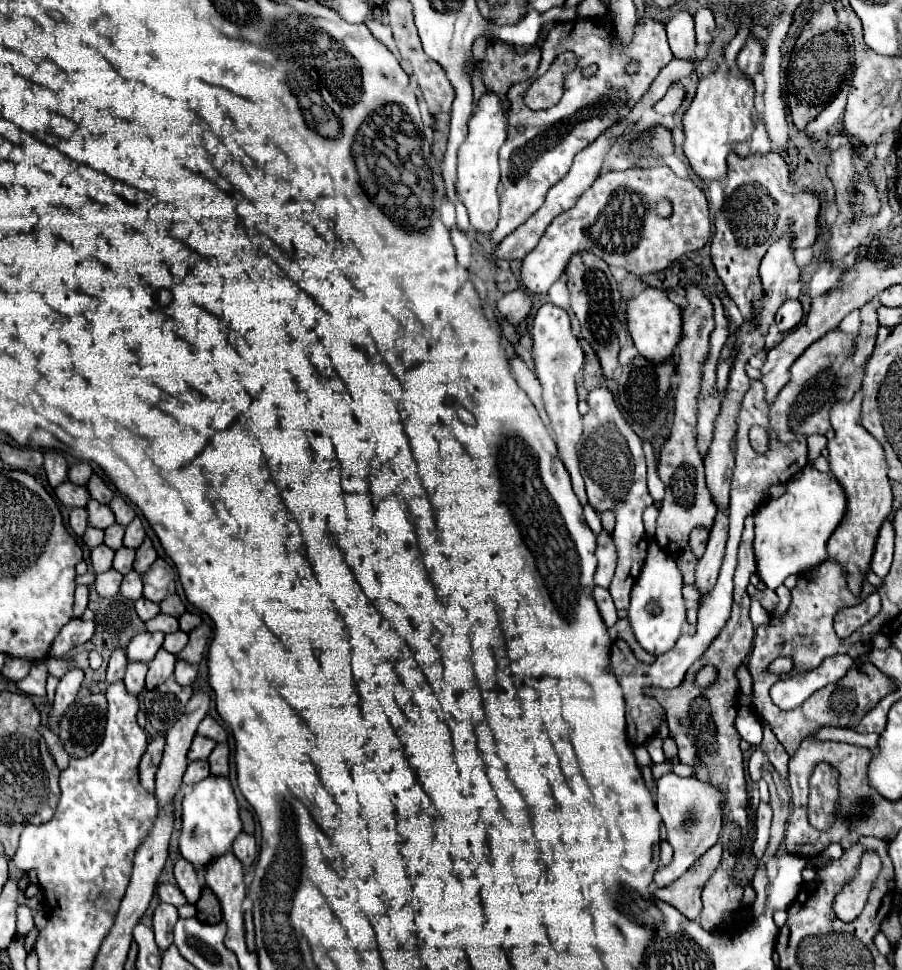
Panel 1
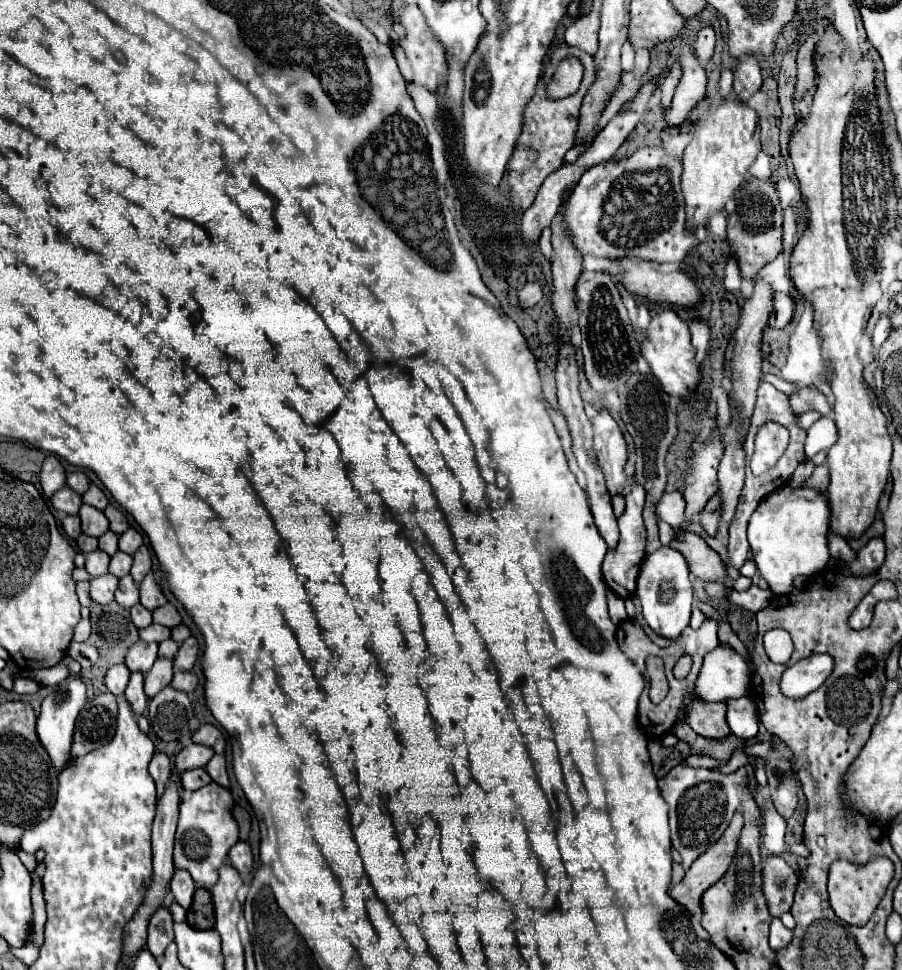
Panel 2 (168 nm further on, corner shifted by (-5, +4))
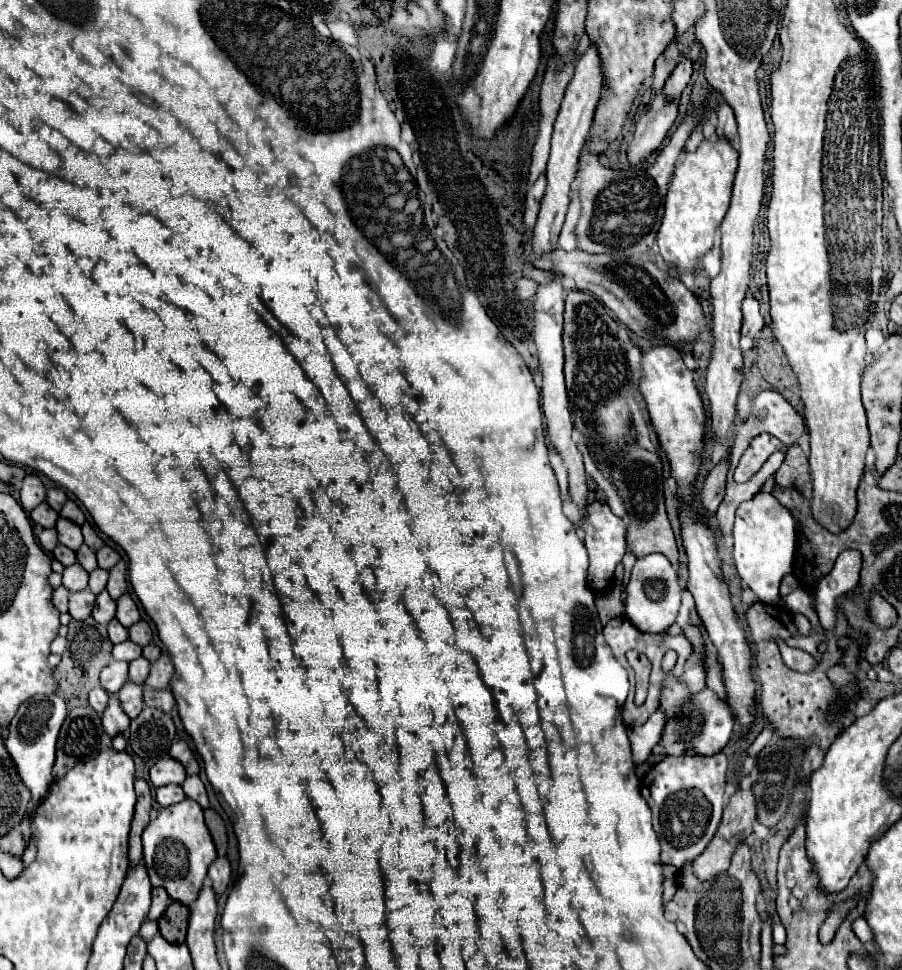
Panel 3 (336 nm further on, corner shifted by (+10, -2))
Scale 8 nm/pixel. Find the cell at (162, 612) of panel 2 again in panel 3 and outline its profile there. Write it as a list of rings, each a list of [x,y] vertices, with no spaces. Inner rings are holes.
[[[138,621],[136,625],[132,625],[130,629],[128,629],[128,633],[130,633],[130,639],[134,641],[134,643],[138,643],[138,645],[148,645],[150,641],[152,641],[152,627],[146,623],[146,621]]]

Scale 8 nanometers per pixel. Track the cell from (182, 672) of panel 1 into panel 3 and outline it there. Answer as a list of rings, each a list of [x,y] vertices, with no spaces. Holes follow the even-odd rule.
[[[144,689],[144,703],[156,709],[162,709],[164,713],[170,713],[176,701],[170,689]]]

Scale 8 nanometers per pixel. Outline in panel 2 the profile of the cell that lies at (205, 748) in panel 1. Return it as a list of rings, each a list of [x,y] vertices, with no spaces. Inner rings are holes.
[[[187,743],[177,755],[175,755],[175,769],[179,773],[189,771],[189,769],[197,769],[197,767],[205,767],[205,763],[213,757],[213,751],[203,747],[203,745],[195,745],[195,743]]]

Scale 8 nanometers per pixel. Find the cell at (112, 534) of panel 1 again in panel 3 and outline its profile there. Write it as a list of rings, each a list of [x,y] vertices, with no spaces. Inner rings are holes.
[[[82,545],[82,547],[76,551],[76,557],[78,557],[78,561],[82,563],[82,567],[84,567],[88,573],[98,567],[98,563],[96,563],[96,551],[94,551],[94,549],[88,549],[88,545]]]

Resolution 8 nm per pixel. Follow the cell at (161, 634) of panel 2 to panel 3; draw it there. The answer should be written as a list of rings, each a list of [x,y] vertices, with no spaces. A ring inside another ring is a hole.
[[[128,639],[128,641],[120,643],[120,645],[114,645],[112,655],[114,655],[114,659],[118,659],[118,661],[134,661],[134,659],[138,659],[138,657],[142,655],[142,647]]]

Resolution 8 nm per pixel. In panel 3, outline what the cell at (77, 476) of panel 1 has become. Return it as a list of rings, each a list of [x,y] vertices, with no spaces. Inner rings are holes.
[[[54,487],[54,489],[48,489],[48,495],[46,495],[46,501],[48,501],[48,505],[52,505],[52,509],[56,509],[56,511],[60,511],[62,509],[62,505],[66,503],[66,493],[60,489],[60,487]]]

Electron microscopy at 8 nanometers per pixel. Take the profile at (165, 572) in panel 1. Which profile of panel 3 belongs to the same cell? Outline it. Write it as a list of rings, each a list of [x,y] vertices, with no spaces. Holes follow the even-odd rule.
[[[124,593],[118,601],[116,601],[118,609],[116,609],[116,619],[124,625],[124,627],[130,627],[134,625],[136,621],[140,621],[140,611],[136,607],[136,603],[132,601],[130,593]]]

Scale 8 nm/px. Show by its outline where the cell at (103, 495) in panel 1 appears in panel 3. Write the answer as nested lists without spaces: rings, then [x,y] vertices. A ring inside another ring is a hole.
[[[70,499],[64,503],[64,507],[62,507],[62,511],[60,511],[60,517],[66,517],[66,519],[78,523],[78,525],[82,525],[82,523],[86,521],[84,511],[78,507],[76,501],[70,501]]]

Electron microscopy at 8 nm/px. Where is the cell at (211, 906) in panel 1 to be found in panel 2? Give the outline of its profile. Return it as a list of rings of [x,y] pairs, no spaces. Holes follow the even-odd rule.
[[[197,889],[193,903],[187,911],[187,923],[193,929],[211,929],[215,925],[215,913],[211,903],[211,893],[207,889]]]

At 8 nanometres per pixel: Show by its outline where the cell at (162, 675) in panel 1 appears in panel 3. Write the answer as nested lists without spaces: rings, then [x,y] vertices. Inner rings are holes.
[[[128,681],[128,683],[124,683],[124,687],[118,693],[120,703],[122,703],[122,709],[126,711],[126,715],[130,719],[138,717],[140,711],[142,711],[142,707],[144,707],[142,691],[144,691],[144,685],[136,685],[134,681]]]

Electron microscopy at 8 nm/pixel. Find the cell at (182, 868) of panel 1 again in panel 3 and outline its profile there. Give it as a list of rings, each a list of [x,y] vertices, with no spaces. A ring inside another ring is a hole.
[[[156,887],[152,893],[152,907],[148,913],[148,919],[160,919],[164,915],[164,909],[170,905],[170,897],[166,893],[166,889]]]

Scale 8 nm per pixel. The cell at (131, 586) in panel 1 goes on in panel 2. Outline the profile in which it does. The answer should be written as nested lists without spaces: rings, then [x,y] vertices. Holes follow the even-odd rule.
[[[131,575],[119,579],[119,587],[115,591],[115,601],[117,601],[117,605],[121,605],[125,609],[139,603],[139,587],[133,583]]]

